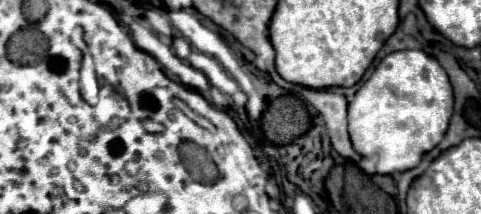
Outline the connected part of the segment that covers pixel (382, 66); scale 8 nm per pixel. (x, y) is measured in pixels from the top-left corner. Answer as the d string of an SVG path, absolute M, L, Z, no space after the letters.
M401 50L401 52L393 52L393 54L385 56L385 58L379 62L379 66L375 68L375 72L371 74L371 78L369 78L369 80L357 90L353 102L349 104L349 110L347 110L348 133L349 136L353 138L353 148L355 148L361 156L375 158L377 174L395 174L395 172L403 172L403 170L411 170L411 168L415 168L415 166L421 162L423 154L429 152L429 150L433 150L433 148L441 142L443 134L447 132L451 114L453 114L453 90L451 90L449 78L447 78L445 70L441 68L441 64L439 64L433 56L425 54L423 50Z

